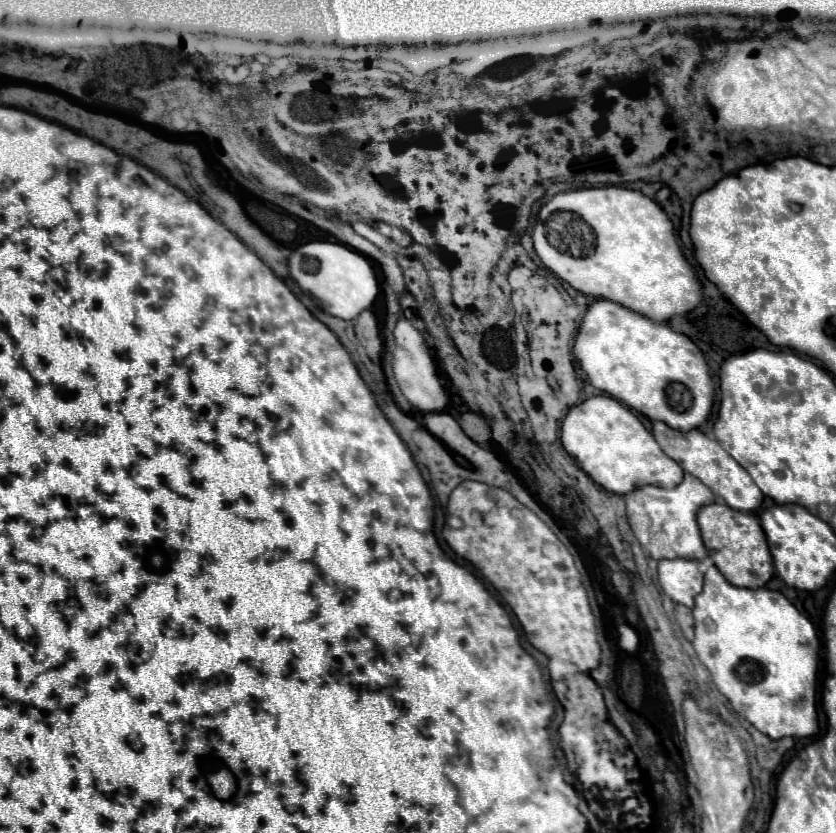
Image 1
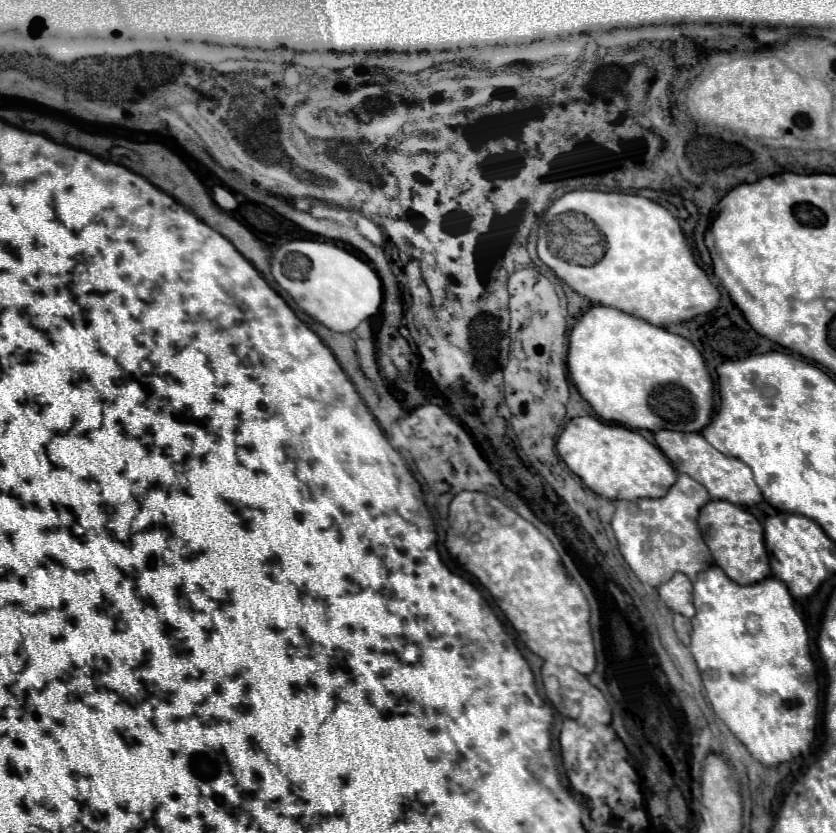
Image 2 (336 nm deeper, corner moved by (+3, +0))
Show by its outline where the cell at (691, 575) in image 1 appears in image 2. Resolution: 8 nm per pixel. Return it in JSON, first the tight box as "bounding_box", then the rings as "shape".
{"bounding_box":[658,573,694,617],"shape":[[[676,573],[672,579],[662,583],[658,587],[658,593],[662,601],[674,611],[684,617],[694,615],[694,605],[692,605],[692,583],[684,573]]]}

